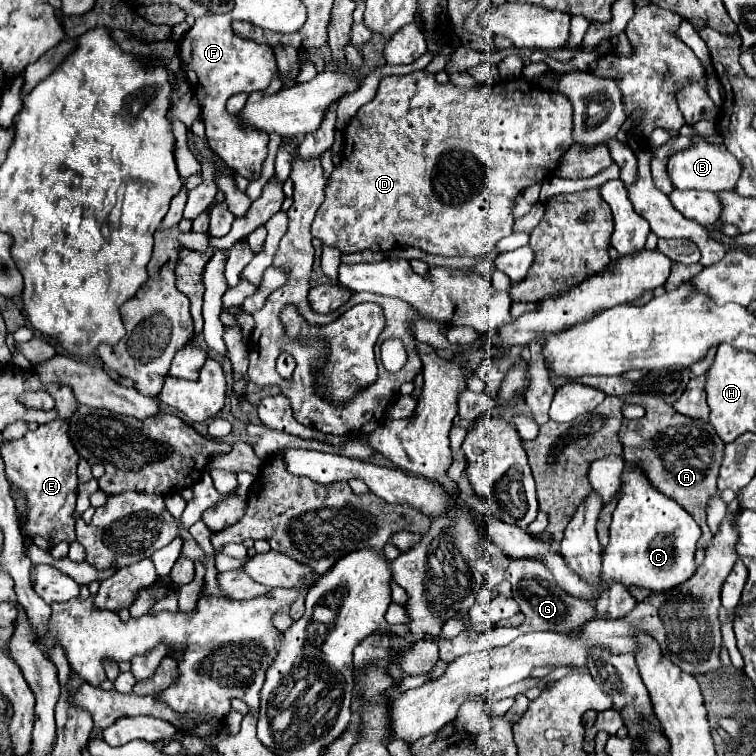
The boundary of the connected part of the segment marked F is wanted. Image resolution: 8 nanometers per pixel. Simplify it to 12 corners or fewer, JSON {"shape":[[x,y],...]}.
{"shape":[[229,13],[197,17],[181,39],[209,147],[261,177],[269,137],[225,103],[279,77],[269,45],[231,31]]}

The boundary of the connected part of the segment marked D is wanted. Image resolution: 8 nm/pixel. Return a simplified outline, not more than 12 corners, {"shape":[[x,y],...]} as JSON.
{"shape":[[381,79],[311,235],[481,257],[573,145],[523,79]]}

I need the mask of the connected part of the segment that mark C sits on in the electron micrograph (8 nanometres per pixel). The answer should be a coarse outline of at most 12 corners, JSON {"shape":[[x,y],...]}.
{"shape":[[625,463],[603,551],[611,581],[669,591],[699,525]]}

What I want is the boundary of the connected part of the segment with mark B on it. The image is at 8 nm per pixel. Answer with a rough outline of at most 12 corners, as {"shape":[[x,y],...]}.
{"shape":[[693,136],[669,159],[677,189],[735,191],[741,163]]}

